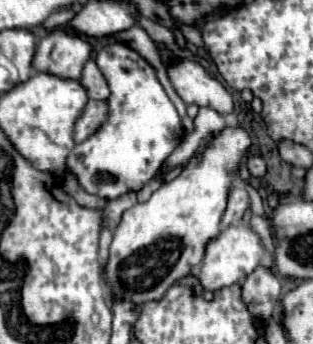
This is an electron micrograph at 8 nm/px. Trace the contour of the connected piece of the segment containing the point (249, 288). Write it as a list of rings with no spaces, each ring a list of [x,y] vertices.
[[[257,266],[253,274],[243,282],[243,300],[249,306],[249,312],[257,318],[269,320],[281,298],[281,280],[267,266]]]

